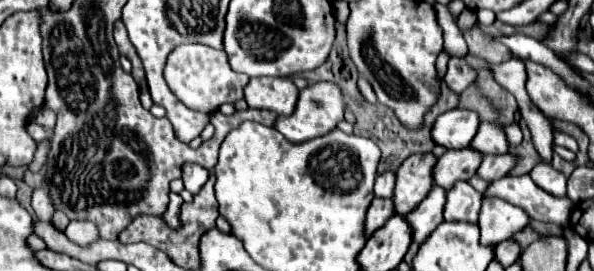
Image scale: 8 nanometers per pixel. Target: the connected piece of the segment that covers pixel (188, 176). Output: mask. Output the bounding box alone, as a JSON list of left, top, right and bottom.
[183,164,209,194]

